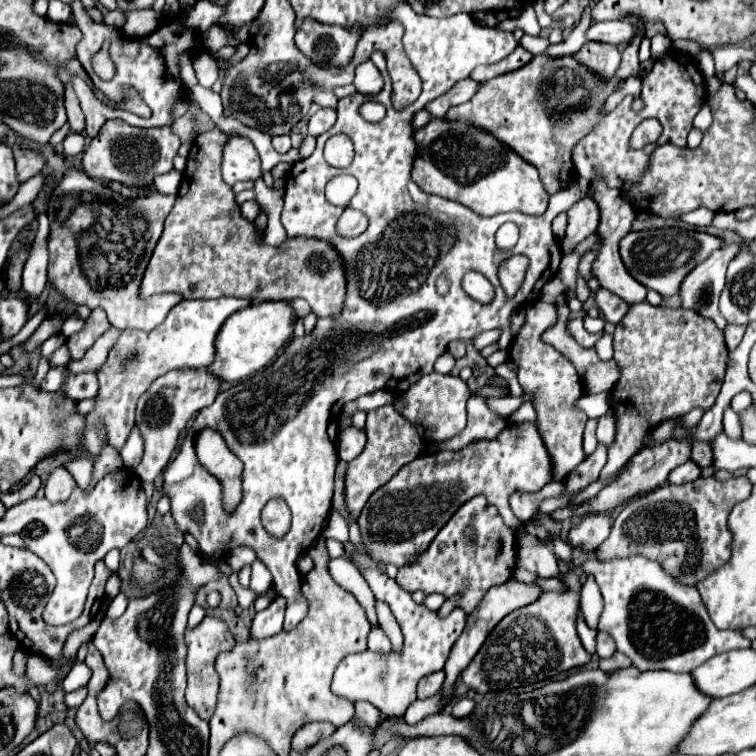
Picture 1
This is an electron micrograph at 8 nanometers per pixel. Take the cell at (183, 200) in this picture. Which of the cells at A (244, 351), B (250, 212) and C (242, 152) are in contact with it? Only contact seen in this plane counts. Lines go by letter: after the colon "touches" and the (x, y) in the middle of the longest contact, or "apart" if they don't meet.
A: touches (269, 300)
B: touches (243, 216)
C: touches (220, 166)

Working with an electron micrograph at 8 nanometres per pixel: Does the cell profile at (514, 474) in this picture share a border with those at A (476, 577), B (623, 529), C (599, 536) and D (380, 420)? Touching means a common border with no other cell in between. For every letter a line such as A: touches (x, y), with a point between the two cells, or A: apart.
A: touches (455, 513)
B: apart
C: apart
D: touches (386, 483)

